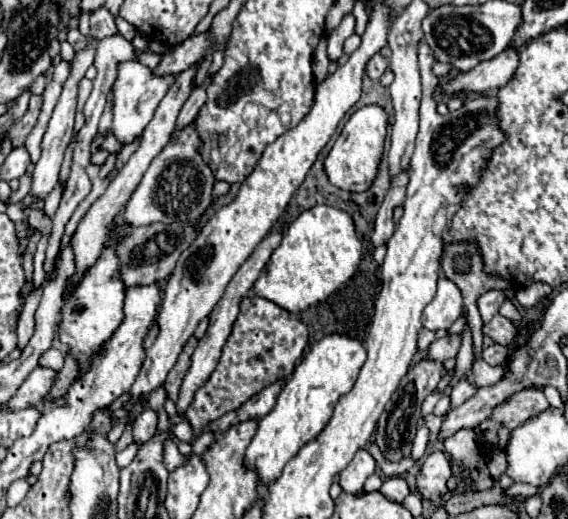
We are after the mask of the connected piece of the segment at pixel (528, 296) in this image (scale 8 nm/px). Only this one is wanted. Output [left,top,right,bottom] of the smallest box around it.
[516,282,552,308]

